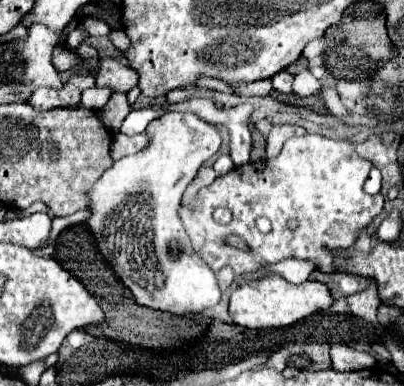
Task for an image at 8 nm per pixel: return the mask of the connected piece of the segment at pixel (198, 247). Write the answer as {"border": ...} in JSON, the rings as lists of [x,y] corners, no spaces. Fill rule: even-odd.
{"border":[[[307,132],[305,136],[295,136],[295,138],[287,140],[285,146],[283,146],[283,150],[281,150],[281,154],[279,154],[275,160],[261,160],[261,162],[243,164],[243,166],[239,166],[239,168],[233,168],[229,174],[219,176],[211,186],[201,188],[201,190],[197,192],[197,196],[195,196],[193,206],[181,206],[181,220],[183,220],[183,226],[185,226],[187,234],[189,234],[189,240],[191,240],[191,244],[193,244],[193,250],[197,252],[199,258],[203,258],[203,260],[211,266],[211,270],[215,272],[215,276],[217,276],[217,280],[219,280],[219,288],[221,288],[221,290],[227,290],[227,288],[231,286],[231,282],[233,282],[237,276],[245,276],[245,274],[257,272],[257,270],[261,268],[261,262],[271,262],[271,264],[273,264],[273,262],[279,262],[279,260],[285,260],[285,258],[311,260],[311,262],[317,266],[317,270],[329,274],[329,272],[335,272],[335,264],[333,264],[335,258],[337,258],[339,254],[343,254],[345,250],[349,250],[349,248],[355,244],[355,240],[359,238],[361,230],[367,228],[367,226],[373,222],[373,218],[383,210],[383,196],[381,196],[381,194],[369,196],[369,194],[363,192],[363,184],[365,184],[365,180],[367,180],[367,176],[369,176],[369,170],[371,170],[371,162],[365,160],[365,158],[361,158],[361,156],[355,152],[353,144],[349,144],[349,142],[345,142],[345,140],[331,140],[331,138],[325,138],[325,136],[309,134],[309,132]],[[229,234],[241,236],[241,238],[247,242],[247,246],[251,248],[251,252],[235,250],[235,248],[223,244],[223,238],[229,236]]]}

